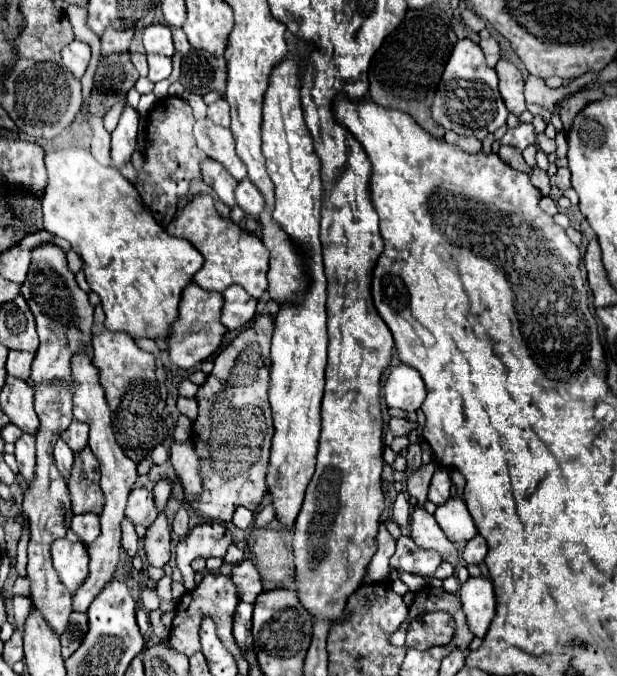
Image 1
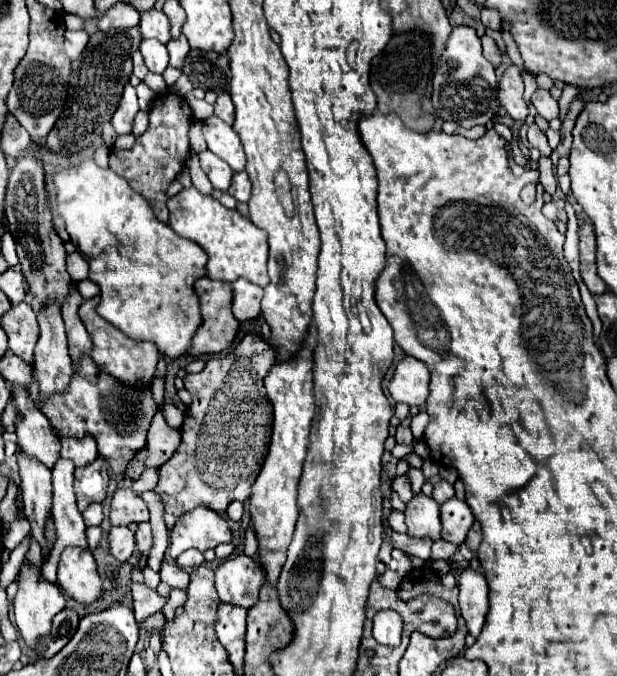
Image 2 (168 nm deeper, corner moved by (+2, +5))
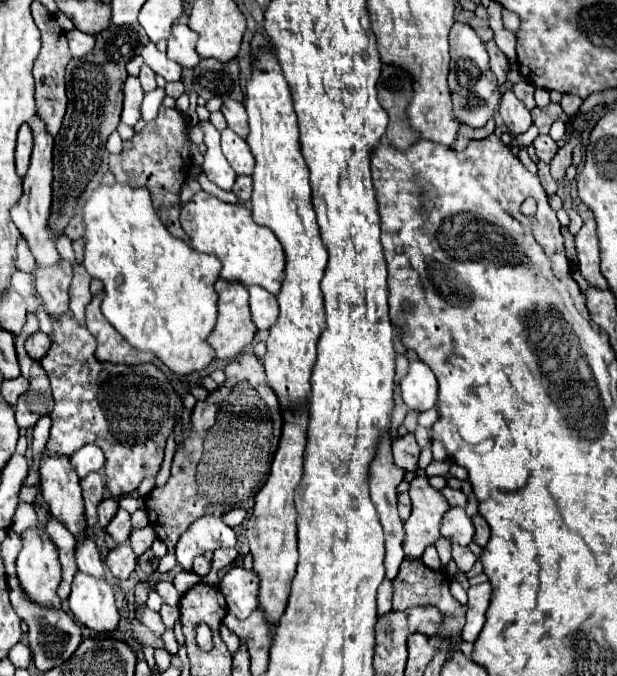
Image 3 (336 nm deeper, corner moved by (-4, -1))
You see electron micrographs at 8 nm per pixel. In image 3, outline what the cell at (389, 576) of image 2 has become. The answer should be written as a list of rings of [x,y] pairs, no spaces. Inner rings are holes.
[[[384,580],[378,588],[378,616],[388,614],[392,608],[392,582]]]

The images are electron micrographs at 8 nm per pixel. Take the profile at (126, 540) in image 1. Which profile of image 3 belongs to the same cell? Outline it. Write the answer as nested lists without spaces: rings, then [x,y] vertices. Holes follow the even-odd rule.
[[[128,542],[118,544],[116,550],[108,552],[106,566],[110,568],[112,576],[116,576],[120,580],[126,580],[134,572],[134,568],[136,568],[136,554],[132,552],[130,544]]]

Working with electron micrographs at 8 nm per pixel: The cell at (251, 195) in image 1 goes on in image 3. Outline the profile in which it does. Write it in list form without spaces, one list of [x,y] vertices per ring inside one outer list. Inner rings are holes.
[[[236,176],[236,182],[234,182],[234,186],[232,186],[232,192],[234,192],[242,202],[250,200],[250,196],[252,196],[252,178],[250,178],[250,176]]]

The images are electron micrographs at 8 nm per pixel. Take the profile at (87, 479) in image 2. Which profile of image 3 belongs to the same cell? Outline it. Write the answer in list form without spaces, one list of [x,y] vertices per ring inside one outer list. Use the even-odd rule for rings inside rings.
[[[98,472],[88,474],[86,478],[80,480],[82,486],[82,496],[84,496],[84,504],[86,504],[86,520],[88,526],[94,526],[98,522],[98,514],[96,514],[96,506],[98,502],[104,498],[104,478]]]

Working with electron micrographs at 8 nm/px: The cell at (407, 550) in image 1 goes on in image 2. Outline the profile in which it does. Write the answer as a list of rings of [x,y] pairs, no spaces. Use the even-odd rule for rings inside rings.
[[[438,540],[432,544],[432,556],[430,556],[430,562],[436,562],[436,560],[448,560],[452,558],[452,554],[456,552],[456,546],[446,542],[446,540]]]

